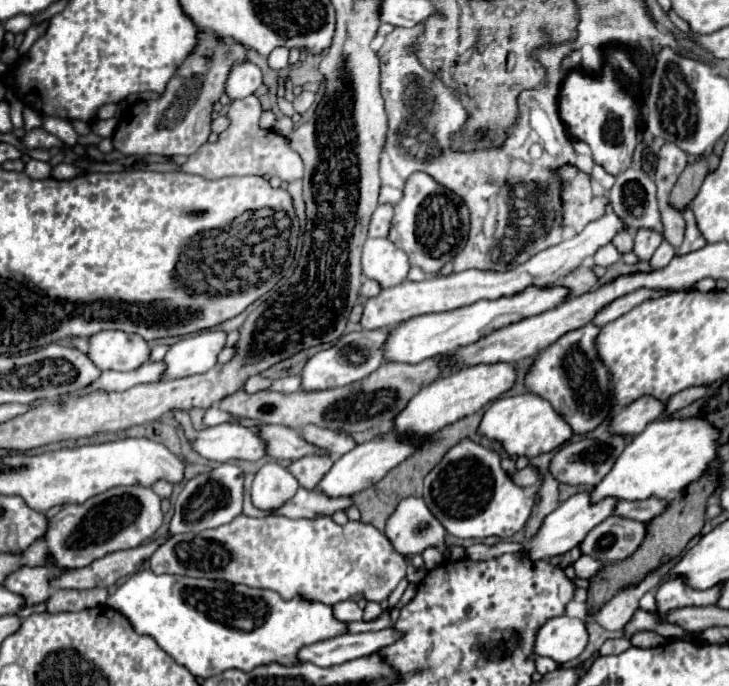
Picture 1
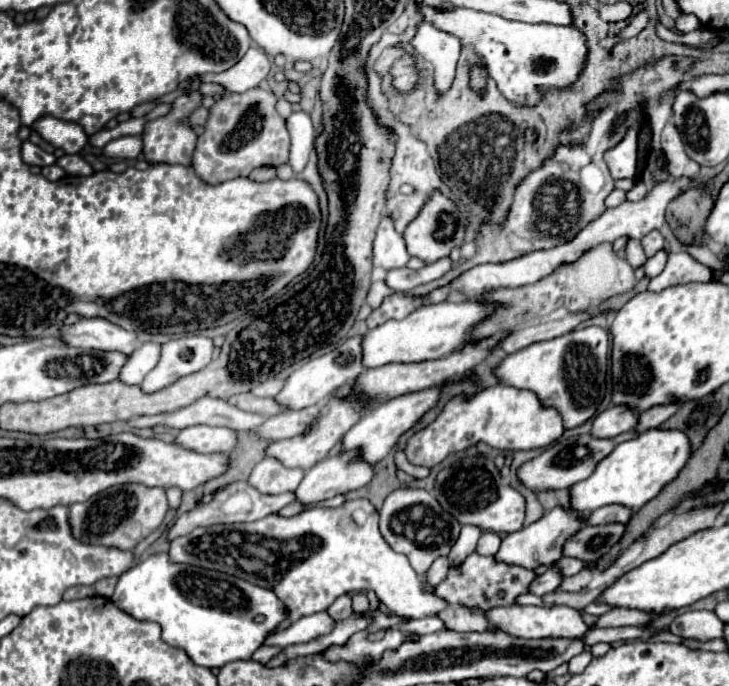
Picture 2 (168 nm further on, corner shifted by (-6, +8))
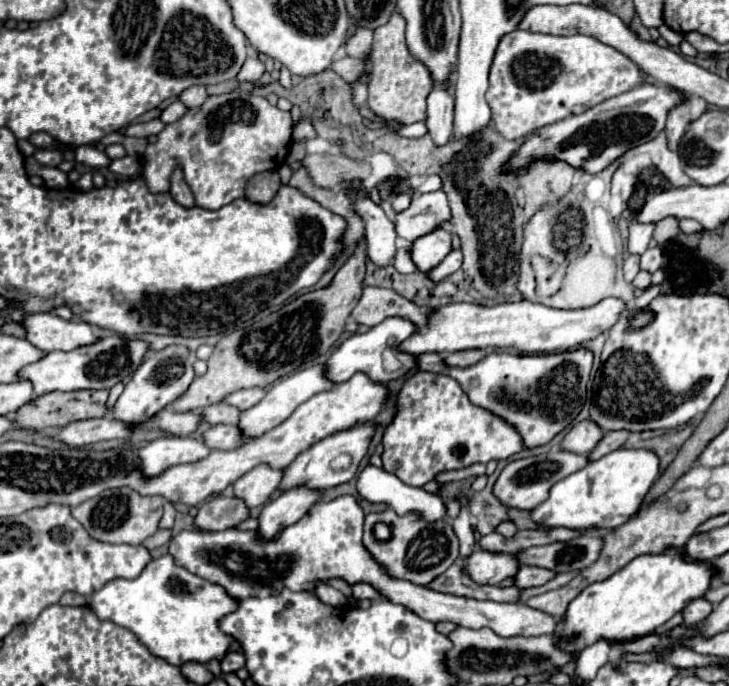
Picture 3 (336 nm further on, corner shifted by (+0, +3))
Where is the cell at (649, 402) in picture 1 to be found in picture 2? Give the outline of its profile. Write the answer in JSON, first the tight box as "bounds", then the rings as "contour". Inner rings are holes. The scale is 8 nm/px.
{"bounds":[590,406,638,438],"contour":[[[610,406],[592,420],[590,434],[594,438],[616,438],[618,434],[632,430],[632,426],[636,426],[636,418],[638,414],[624,410],[624,406]]]}

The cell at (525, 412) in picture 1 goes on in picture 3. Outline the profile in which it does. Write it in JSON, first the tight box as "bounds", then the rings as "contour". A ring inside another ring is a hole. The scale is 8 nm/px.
{"bounds":[382,371,526,487],"contour":[[[418,371],[404,383],[400,411],[384,429],[382,445],[384,469],[414,487],[432,481],[438,471],[464,469],[472,463],[488,463],[490,459],[508,459],[526,449],[518,431],[492,411],[470,403],[458,381],[448,375],[424,371]]]}

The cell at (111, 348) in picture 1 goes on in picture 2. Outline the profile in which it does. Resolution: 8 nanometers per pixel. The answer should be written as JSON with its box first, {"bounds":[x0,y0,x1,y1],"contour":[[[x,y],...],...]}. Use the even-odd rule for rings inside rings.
{"bounds":[60,318,136,356],"contour":[[[80,318],[76,324],[60,326],[60,340],[86,350],[124,350],[130,356],[136,332],[128,332],[104,318]]]}

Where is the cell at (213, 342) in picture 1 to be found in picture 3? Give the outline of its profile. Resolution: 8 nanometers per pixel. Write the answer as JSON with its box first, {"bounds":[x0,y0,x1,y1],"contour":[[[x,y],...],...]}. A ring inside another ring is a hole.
{"bounds":[114,345,196,423],"contour":[[[168,345],[162,351],[150,353],[132,379],[126,383],[124,393],[114,405],[114,417],[124,423],[142,423],[152,417],[156,411],[170,405],[176,397],[180,397],[188,385],[194,381],[196,373],[192,367],[192,351],[184,345]]]}

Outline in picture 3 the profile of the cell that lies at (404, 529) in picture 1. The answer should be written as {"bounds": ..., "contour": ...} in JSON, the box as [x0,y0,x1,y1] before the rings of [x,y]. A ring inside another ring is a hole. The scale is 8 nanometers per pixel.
{"bounds":[364,511,458,585],"contour":[[[382,511],[366,515],[364,523],[364,545],[374,555],[374,559],[388,569],[392,577],[408,579],[416,585],[428,585],[434,577],[442,575],[458,559],[458,537],[454,535],[452,523],[438,519],[438,523],[424,521],[420,515],[398,515],[396,511]],[[382,521],[392,529],[388,541],[378,541],[374,537],[374,525]]]}

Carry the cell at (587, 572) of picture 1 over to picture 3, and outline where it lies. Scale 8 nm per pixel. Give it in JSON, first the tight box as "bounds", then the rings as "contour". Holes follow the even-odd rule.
{"bounds":[516,567,556,589],"contour":[[[520,567],[518,575],[516,575],[516,587],[520,587],[520,589],[538,587],[538,585],[548,583],[554,577],[556,577],[556,573],[546,571],[544,567]]]}

